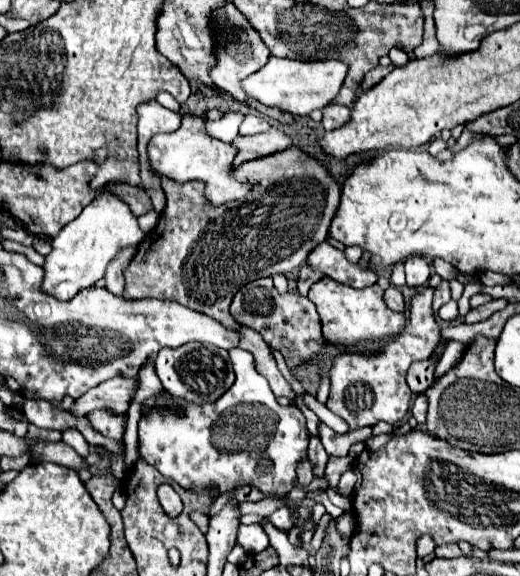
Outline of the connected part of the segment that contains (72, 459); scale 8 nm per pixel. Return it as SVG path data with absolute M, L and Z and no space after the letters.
M32 441L30 453L32 455L42 455L44 461L52 461L56 465L64 465L64 467L70 467L74 471L88 469L88 465L84 463L84 459L70 445L66 445L64 441L58 441L58 443Z

